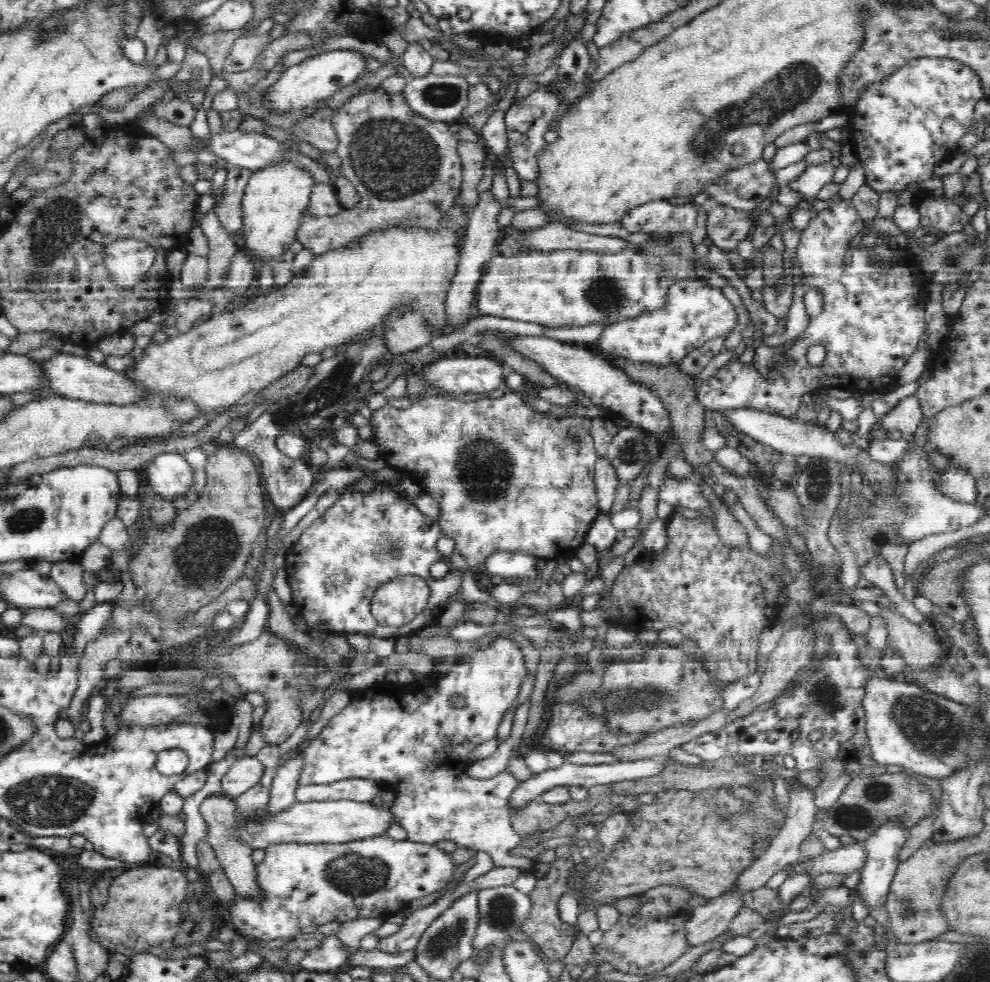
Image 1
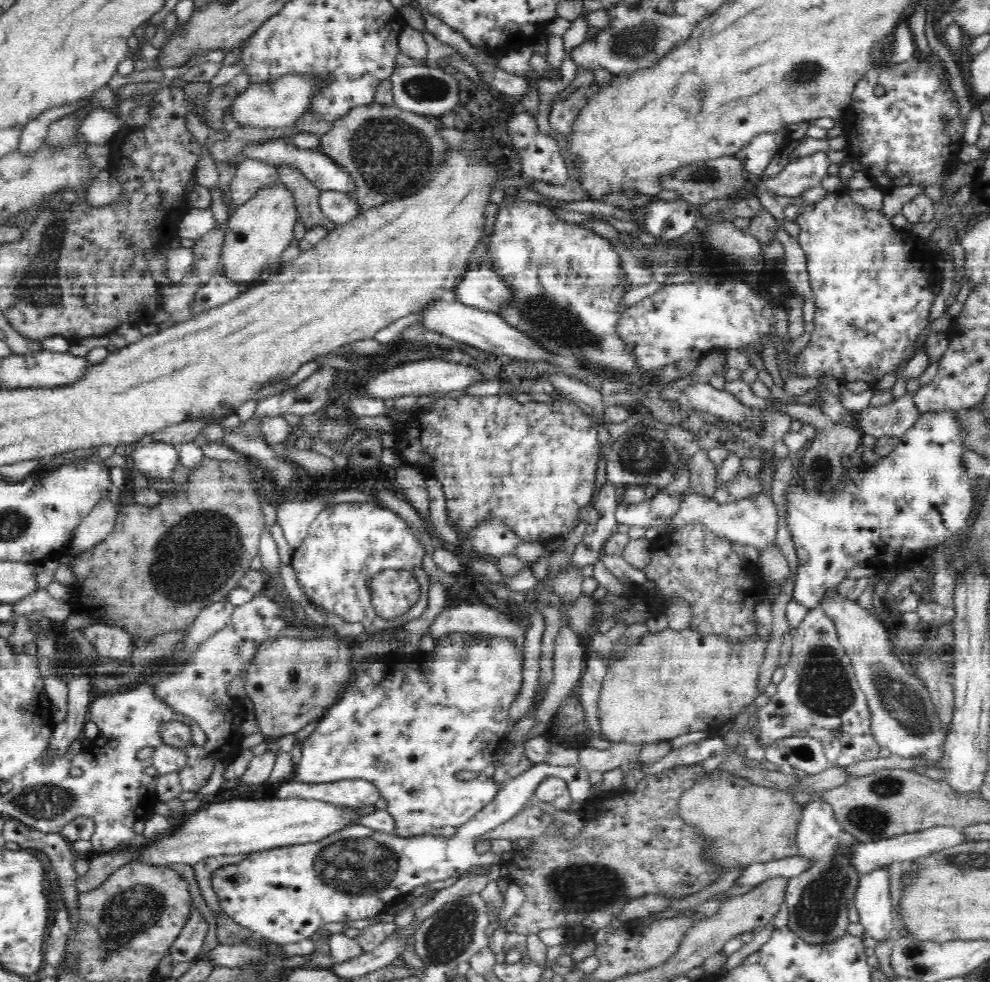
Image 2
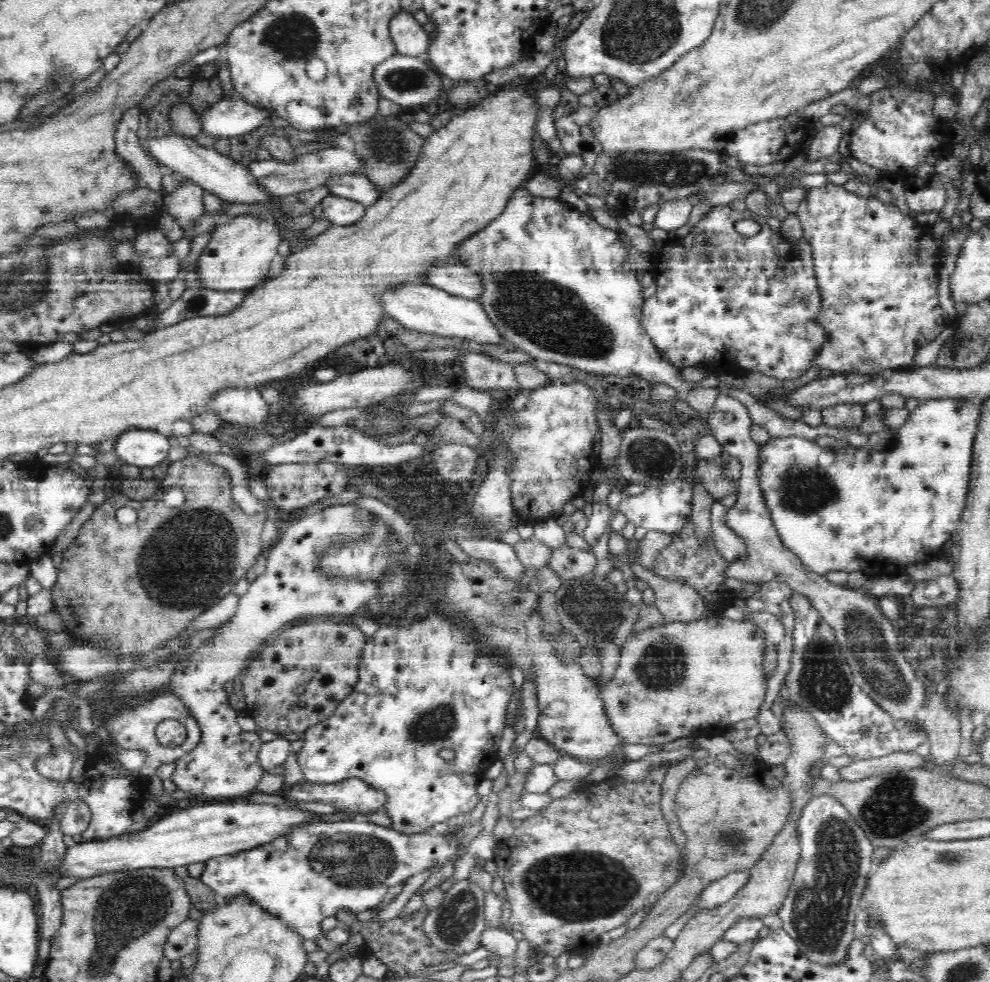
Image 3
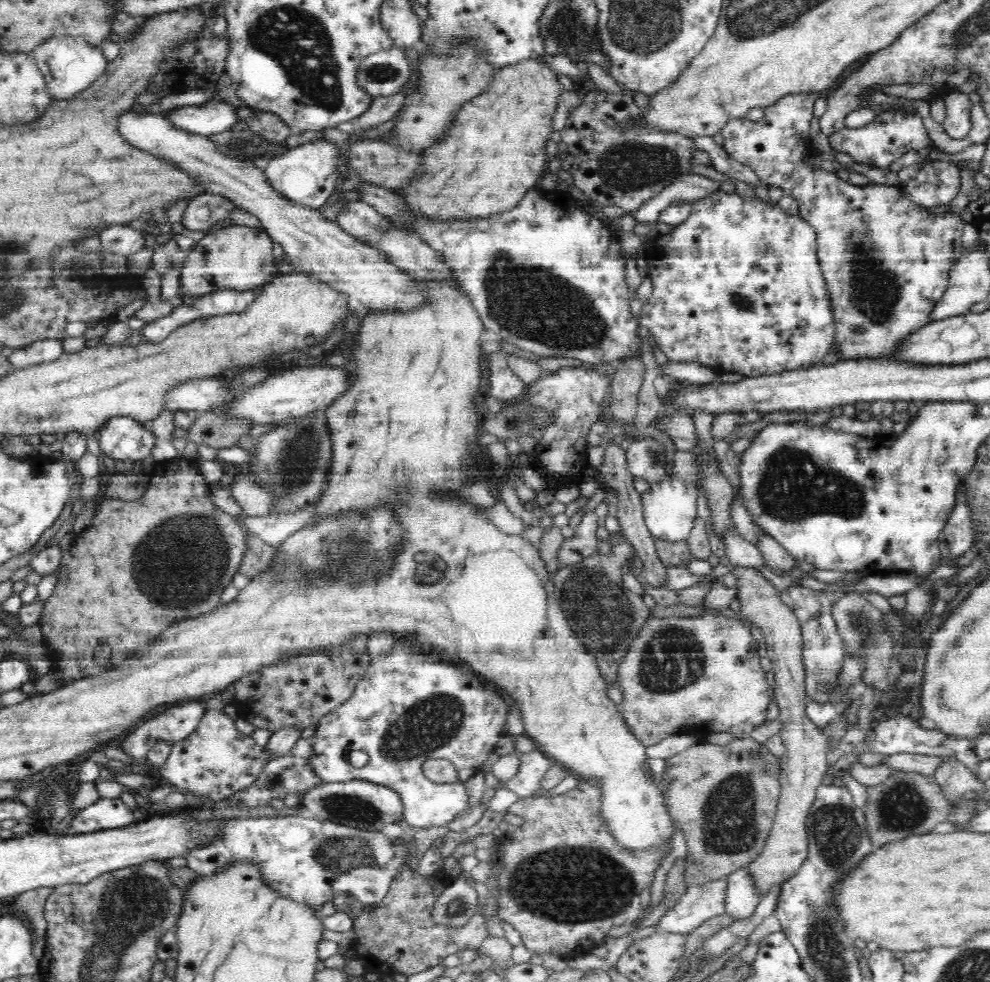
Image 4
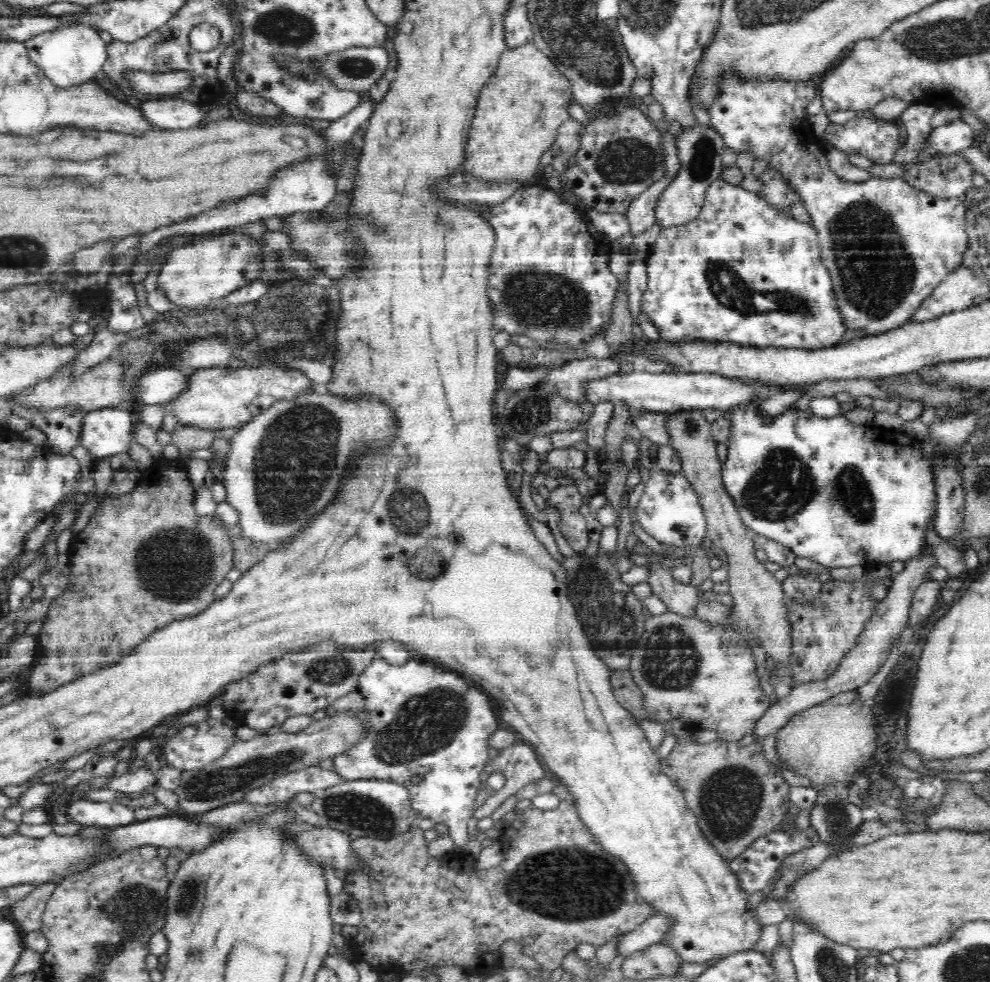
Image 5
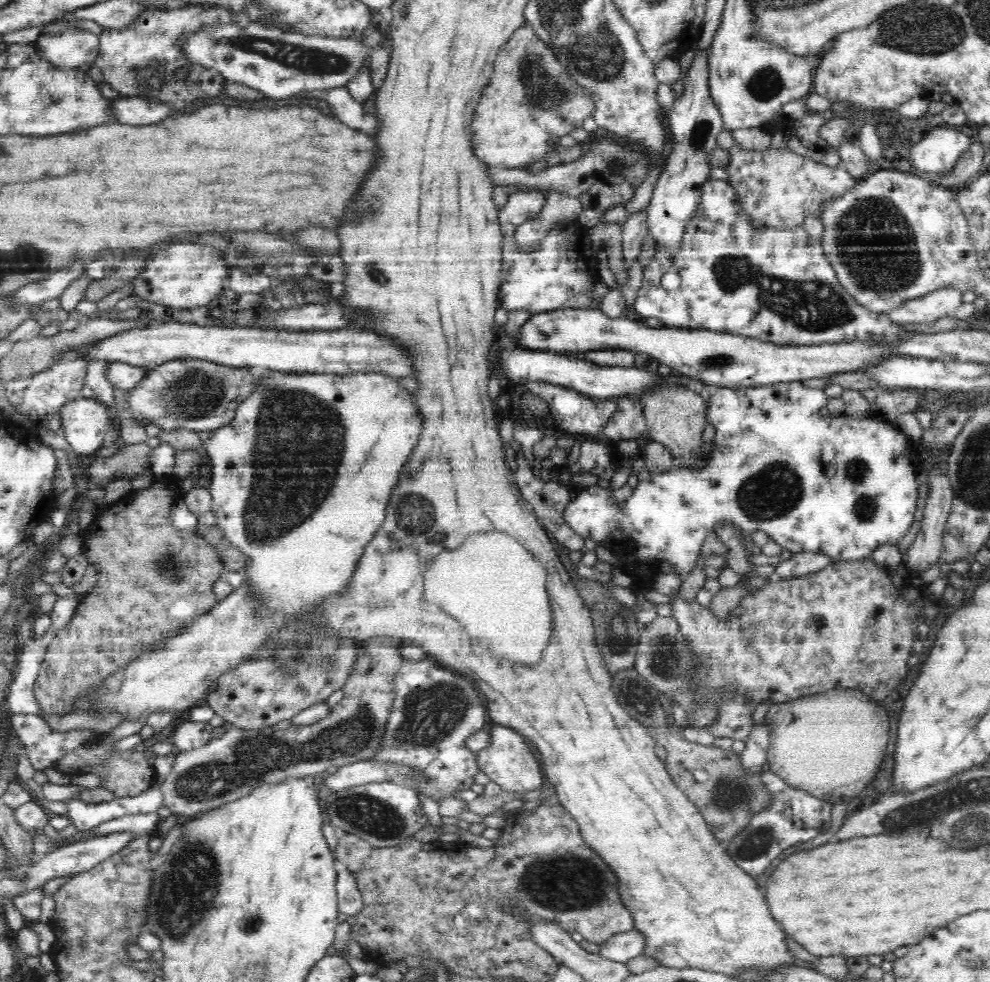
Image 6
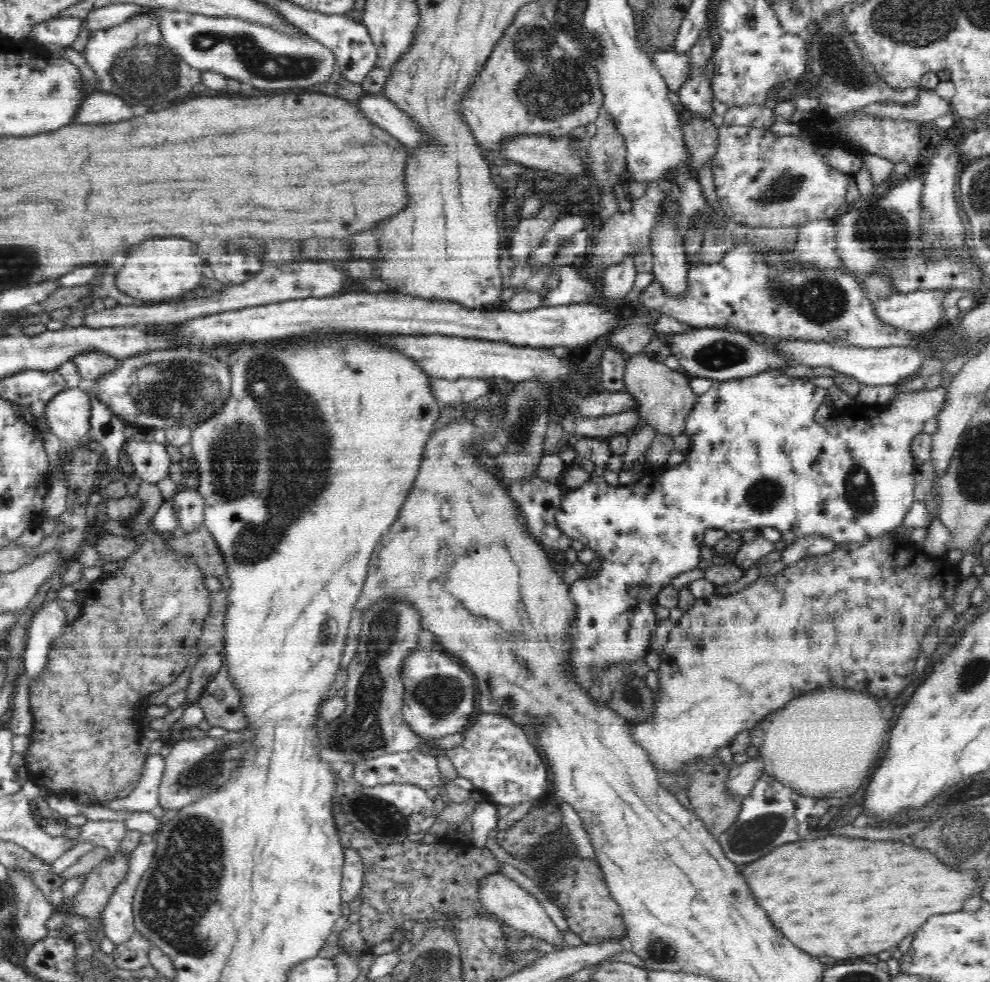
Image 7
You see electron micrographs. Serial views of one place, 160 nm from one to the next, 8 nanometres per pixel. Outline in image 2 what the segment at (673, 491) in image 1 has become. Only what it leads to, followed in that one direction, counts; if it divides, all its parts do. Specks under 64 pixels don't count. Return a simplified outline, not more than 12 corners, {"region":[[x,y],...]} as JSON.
{"region":[[693,489],[670,528],[698,523],[757,549],[775,541],[771,498],[722,505]]}

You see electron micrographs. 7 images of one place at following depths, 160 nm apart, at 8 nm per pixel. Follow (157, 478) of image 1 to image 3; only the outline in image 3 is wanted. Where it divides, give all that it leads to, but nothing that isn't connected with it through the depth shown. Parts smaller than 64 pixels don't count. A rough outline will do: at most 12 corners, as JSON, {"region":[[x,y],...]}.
{"region":[[157,431],[118,438],[118,459],[153,468],[168,459],[169,438]]}

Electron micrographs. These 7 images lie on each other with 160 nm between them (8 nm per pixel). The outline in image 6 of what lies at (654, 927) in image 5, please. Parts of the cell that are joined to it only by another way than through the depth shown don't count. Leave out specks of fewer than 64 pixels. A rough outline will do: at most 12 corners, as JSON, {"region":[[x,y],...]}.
{"region":[[639,931],[616,934],[598,945],[604,959],[627,963],[644,955]]}

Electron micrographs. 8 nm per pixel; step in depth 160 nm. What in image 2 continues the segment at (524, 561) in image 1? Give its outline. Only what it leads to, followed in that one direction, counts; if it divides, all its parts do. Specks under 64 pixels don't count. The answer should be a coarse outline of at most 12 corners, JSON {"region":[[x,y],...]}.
{"region":[[496,521],[471,539],[485,562],[514,556],[520,544]]}

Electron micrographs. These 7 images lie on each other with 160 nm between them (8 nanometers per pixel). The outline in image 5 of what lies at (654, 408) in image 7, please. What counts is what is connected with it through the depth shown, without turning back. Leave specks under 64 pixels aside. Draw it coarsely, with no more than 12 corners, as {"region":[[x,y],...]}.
{"region":[[701,410],[667,413],[668,445],[728,559],[733,612],[792,660],[785,592],[755,555]]}

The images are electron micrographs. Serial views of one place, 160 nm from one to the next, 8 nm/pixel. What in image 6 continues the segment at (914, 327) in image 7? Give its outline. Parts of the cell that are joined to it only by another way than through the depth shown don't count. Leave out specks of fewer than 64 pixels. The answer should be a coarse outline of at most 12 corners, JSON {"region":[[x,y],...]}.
{"region":[[954,288],[904,302],[887,315],[896,324],[933,323],[962,304]]}

